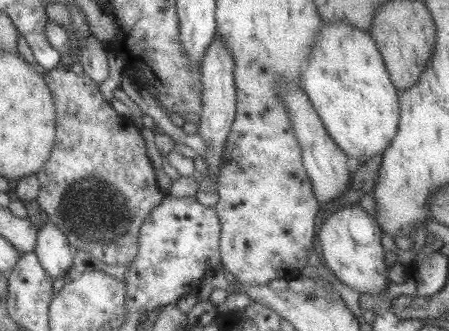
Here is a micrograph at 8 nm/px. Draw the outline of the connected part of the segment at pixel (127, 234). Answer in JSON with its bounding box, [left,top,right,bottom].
[35,66,164,266]

